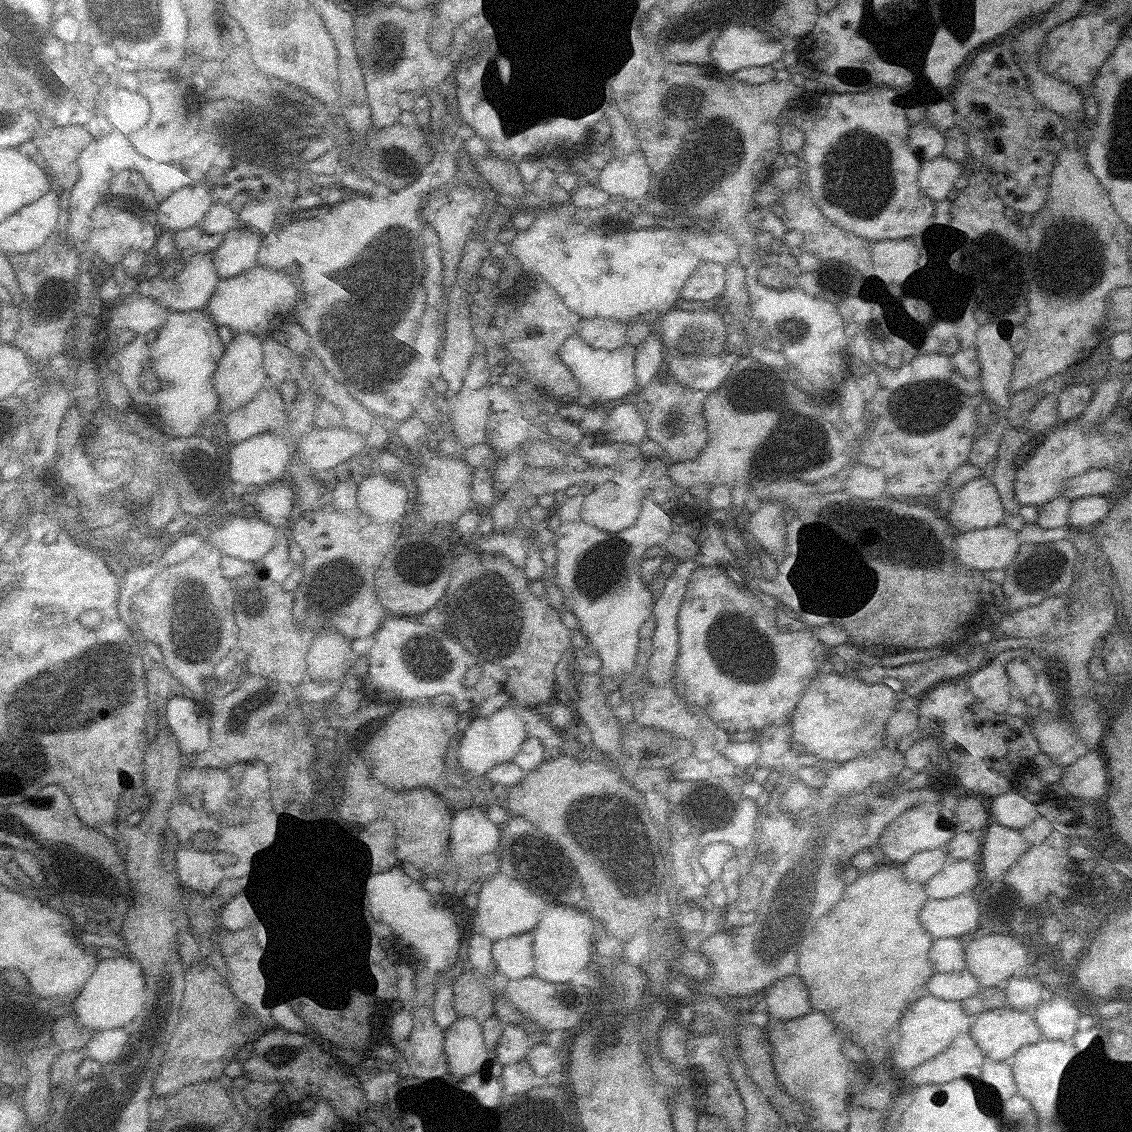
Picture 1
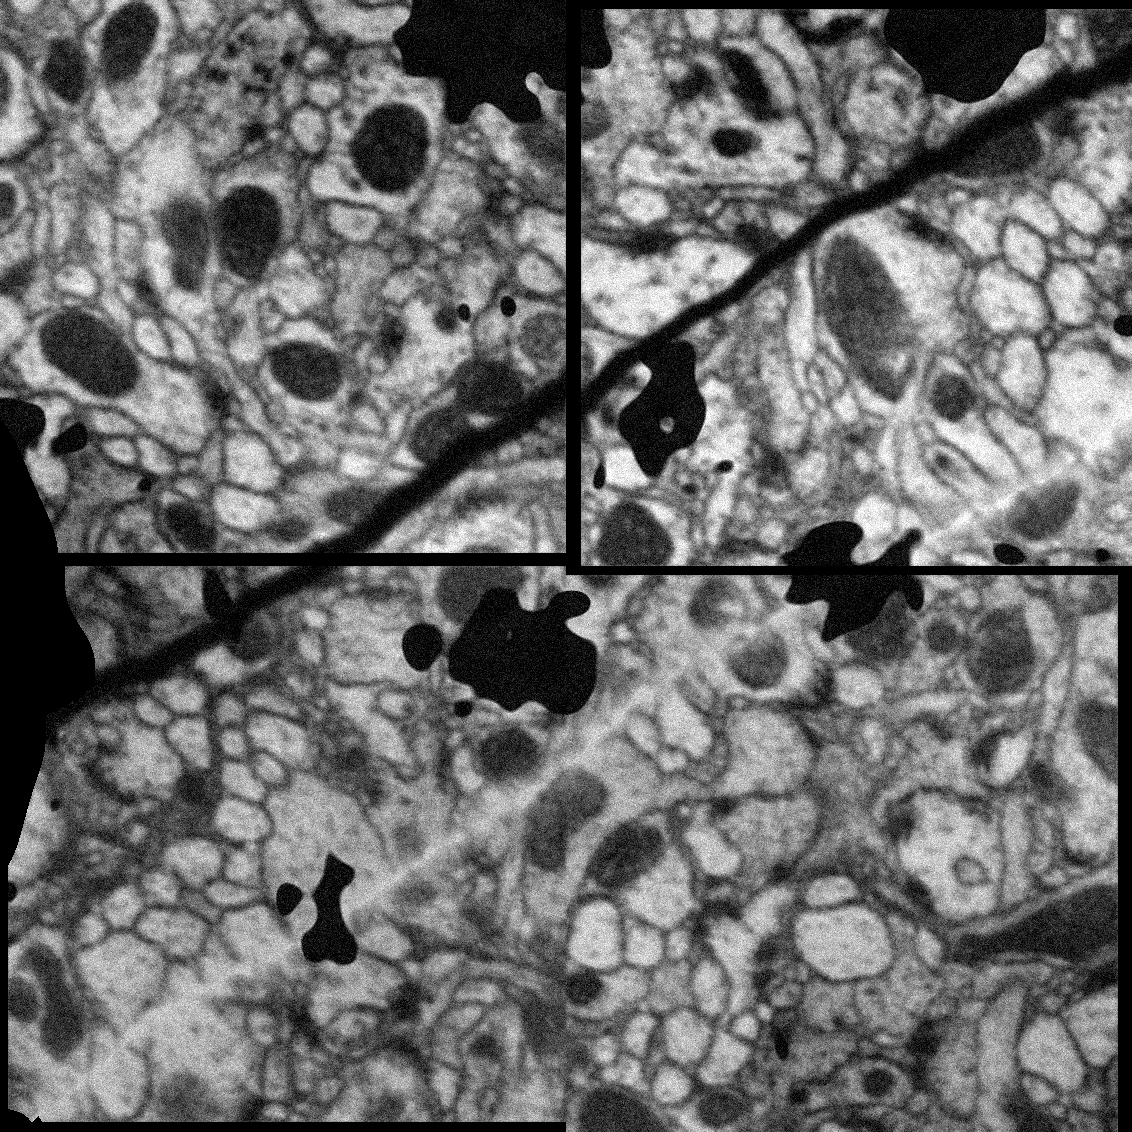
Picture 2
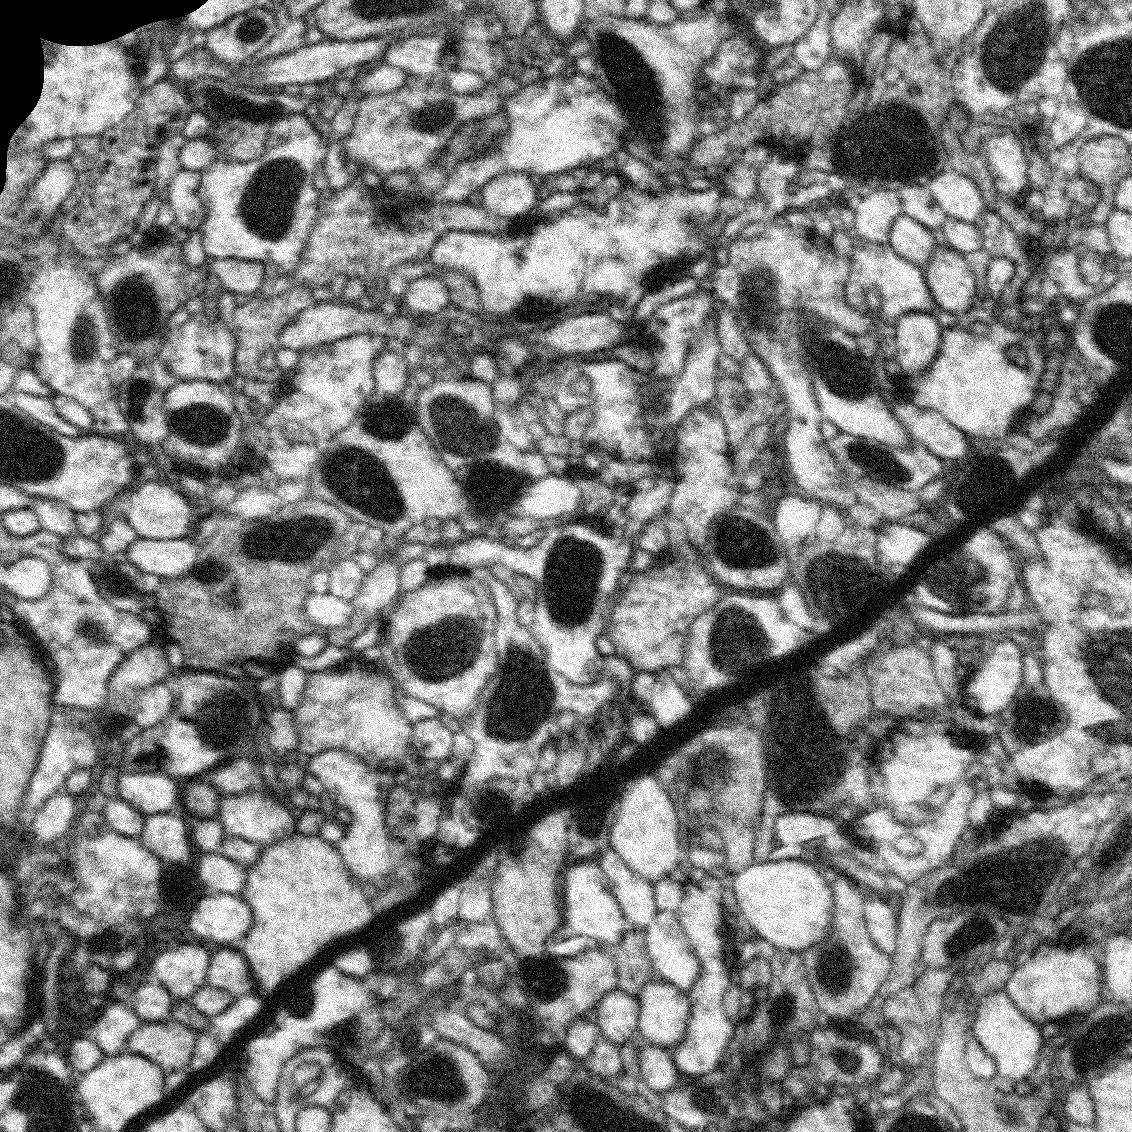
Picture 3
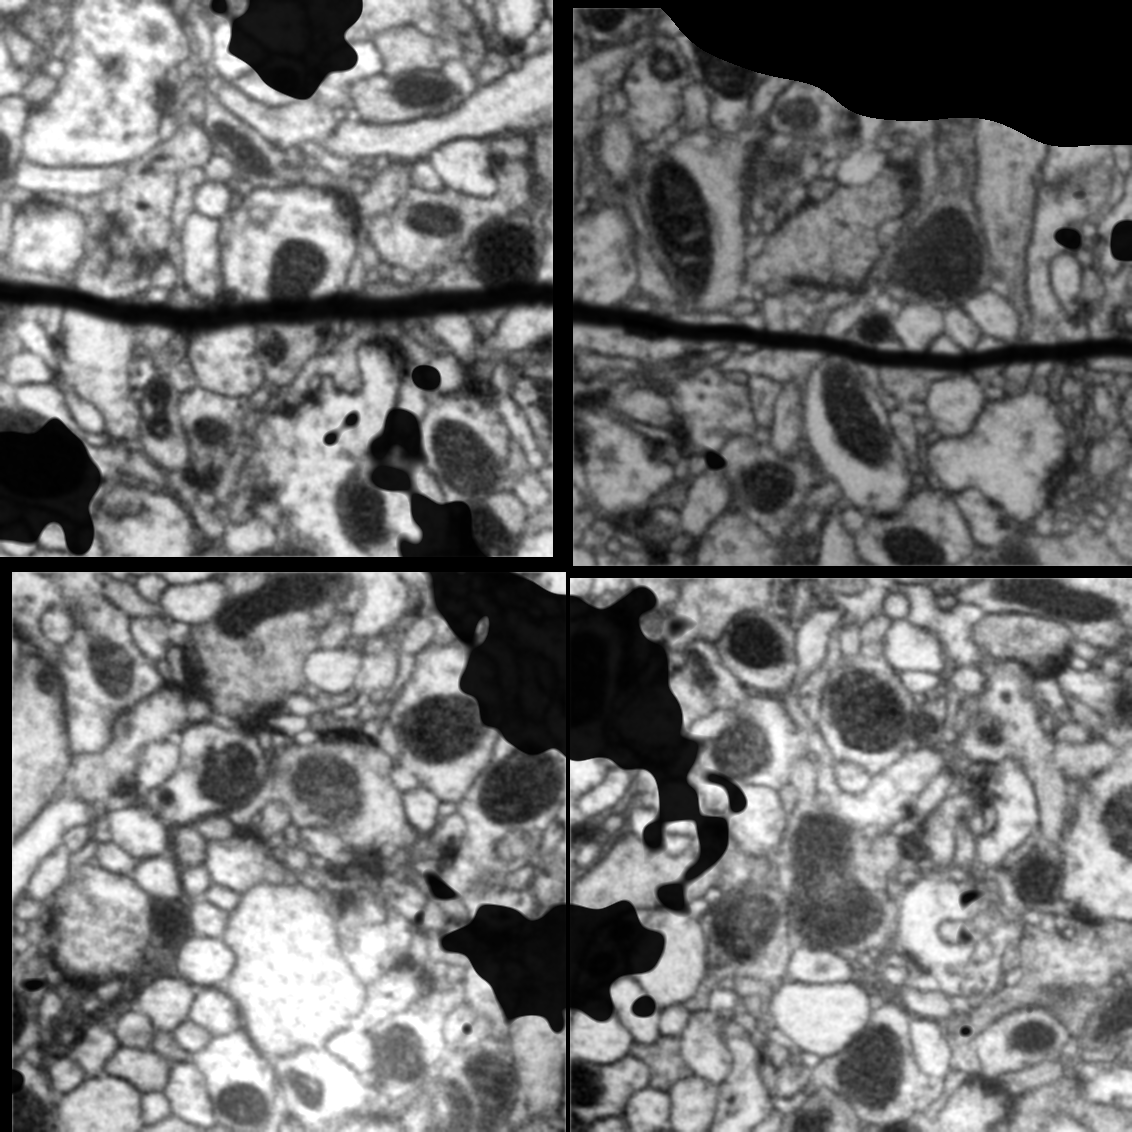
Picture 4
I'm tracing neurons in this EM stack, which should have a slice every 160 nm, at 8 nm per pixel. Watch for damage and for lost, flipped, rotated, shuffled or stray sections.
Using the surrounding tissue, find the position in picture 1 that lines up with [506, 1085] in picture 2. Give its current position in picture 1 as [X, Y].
[657, 1125]

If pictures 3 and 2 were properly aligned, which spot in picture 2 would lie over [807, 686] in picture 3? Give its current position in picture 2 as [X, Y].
[849, 767]

